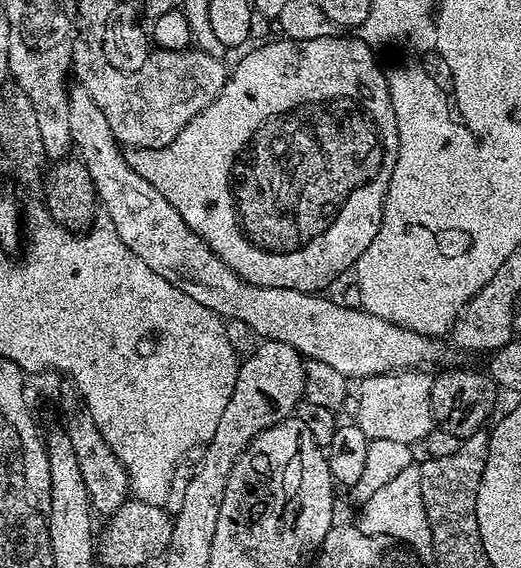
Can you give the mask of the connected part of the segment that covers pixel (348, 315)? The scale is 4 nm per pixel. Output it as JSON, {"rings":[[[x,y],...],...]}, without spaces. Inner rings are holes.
{"rings":[[[82,84],[74,85],[69,90],[69,127],[71,128],[71,136],[73,137],[73,146],[76,153],[79,155],[80,161],[85,163],[87,172],[91,176],[91,180],[95,184],[97,189],[97,197],[103,210],[106,210],[108,221],[113,223],[113,230],[119,236],[119,240],[123,240],[123,244],[127,244],[127,248],[131,248],[131,252],[135,252],[135,256],[139,256],[139,260],[143,260],[143,264],[147,264],[147,268],[154,270],[159,276],[163,276],[167,281],[174,283],[182,292],[187,296],[191,296],[191,300],[195,300],[199,304],[203,304],[203,308],[208,310],[214,310],[216,314],[220,314],[222,319],[230,320],[234,318],[237,322],[242,322],[245,326],[250,326],[257,334],[262,334],[260,337],[265,340],[272,340],[274,342],[286,342],[291,344],[296,350],[301,353],[306,359],[313,362],[322,362],[323,364],[331,364],[331,368],[335,368],[335,372],[344,374],[346,378],[350,380],[364,380],[374,376],[384,376],[393,373],[395,370],[411,370],[416,371],[418,368],[429,368],[432,362],[441,362],[445,358],[445,346],[440,341],[442,340],[437,336],[430,336],[428,334],[420,334],[417,330],[409,330],[405,326],[399,326],[396,322],[390,322],[387,318],[380,318],[378,314],[372,314],[364,308],[358,308],[358,310],[352,310],[349,306],[340,306],[337,302],[332,302],[329,298],[321,298],[325,296],[318,296],[313,292],[302,292],[299,290],[279,290],[276,286],[252,286],[250,282],[244,282],[237,273],[231,269],[231,267],[222,262],[208,246],[205,245],[205,241],[196,234],[190,226],[188,226],[183,220],[183,216],[179,216],[179,212],[175,212],[175,208],[167,200],[167,196],[163,196],[163,192],[159,192],[157,186],[152,186],[148,178],[144,178],[141,175],[140,169],[136,165],[133,166],[127,159],[121,155],[123,152],[122,147],[119,145],[115,135],[112,134],[112,128],[107,122],[107,117],[104,116],[100,108],[95,104],[95,100],[88,94],[87,88]],[[181,250],[189,250],[185,254],[185,259],[181,262]]]}

